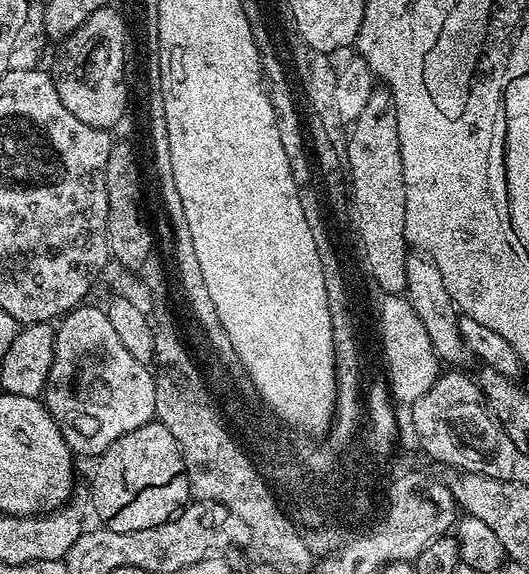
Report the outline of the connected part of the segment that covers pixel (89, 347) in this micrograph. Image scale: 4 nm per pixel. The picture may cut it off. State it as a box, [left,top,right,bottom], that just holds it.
[43,306,155,457]

